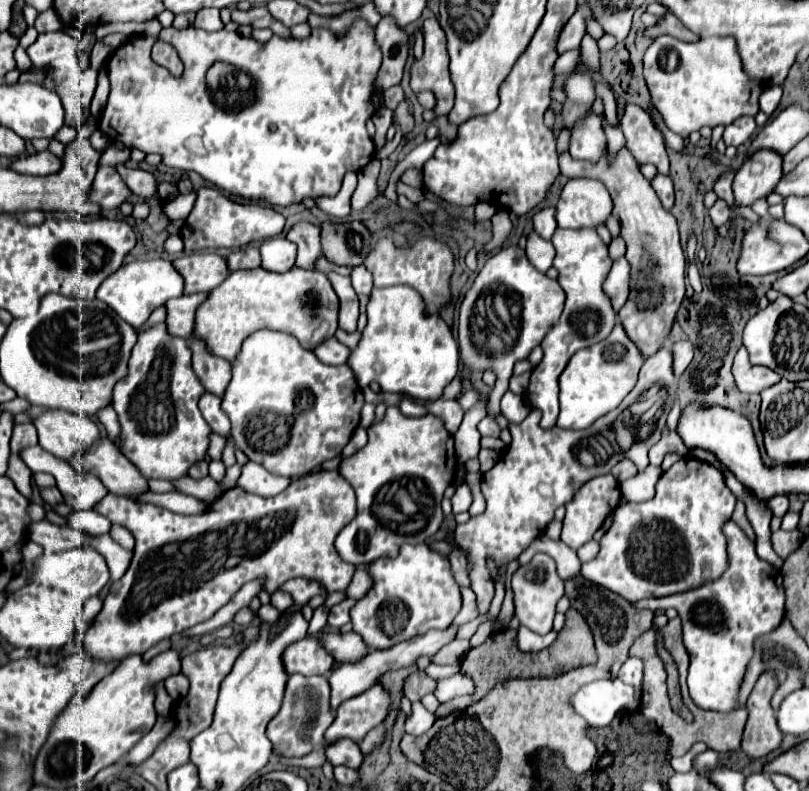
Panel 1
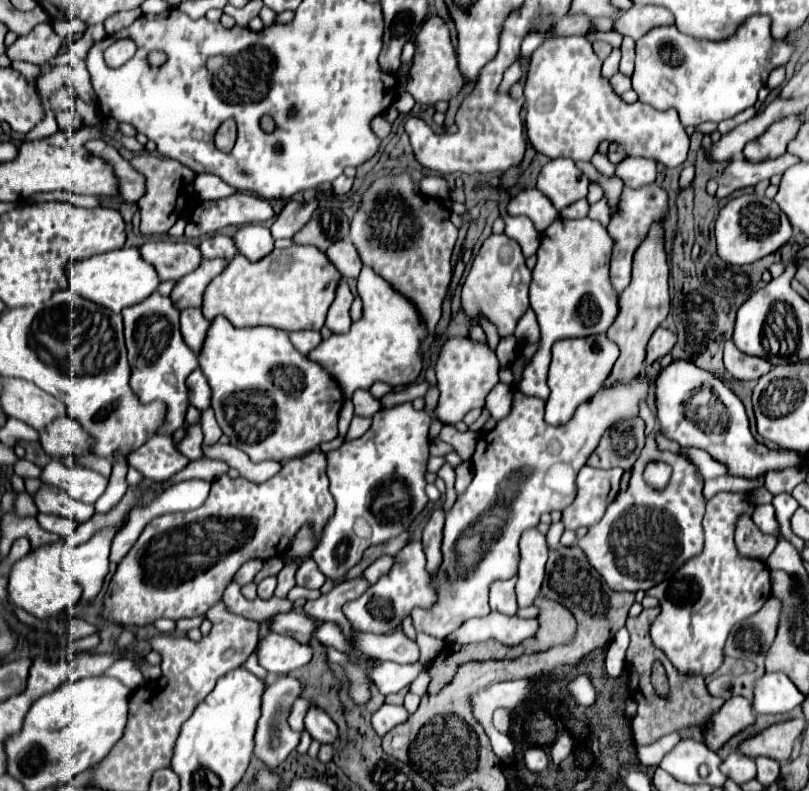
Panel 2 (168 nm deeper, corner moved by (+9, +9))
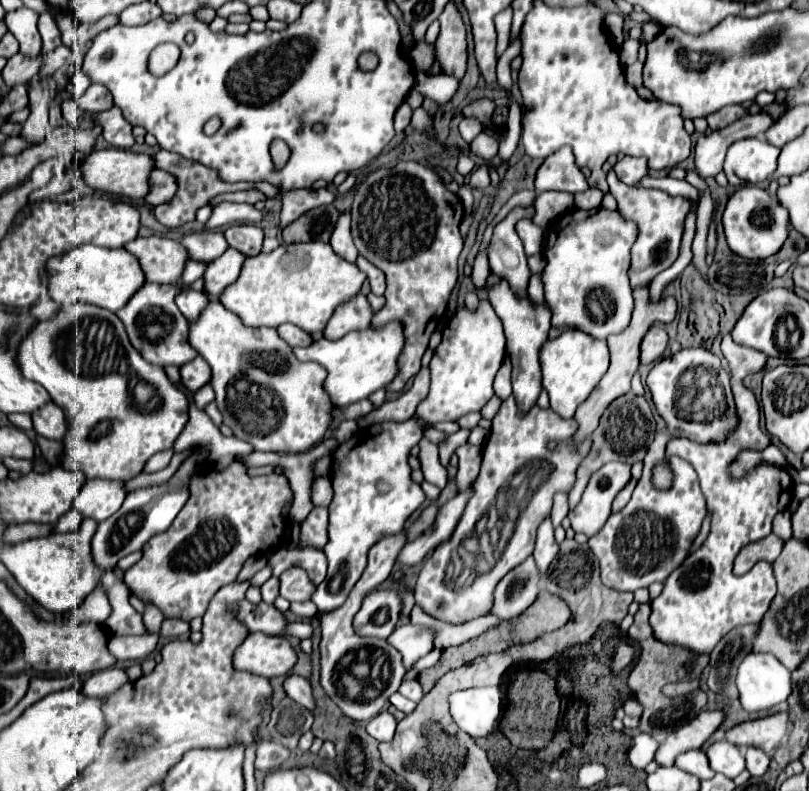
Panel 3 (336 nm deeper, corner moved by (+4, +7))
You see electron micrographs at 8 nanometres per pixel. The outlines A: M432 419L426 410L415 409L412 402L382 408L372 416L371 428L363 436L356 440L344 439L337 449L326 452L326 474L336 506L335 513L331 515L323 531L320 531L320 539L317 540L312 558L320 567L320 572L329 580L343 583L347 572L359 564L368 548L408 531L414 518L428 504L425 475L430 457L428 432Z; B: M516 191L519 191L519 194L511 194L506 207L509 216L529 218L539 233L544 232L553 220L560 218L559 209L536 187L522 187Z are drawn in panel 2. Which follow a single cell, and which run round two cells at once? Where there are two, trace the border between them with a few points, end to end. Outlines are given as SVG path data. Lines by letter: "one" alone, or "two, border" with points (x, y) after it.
A: one
B: one

